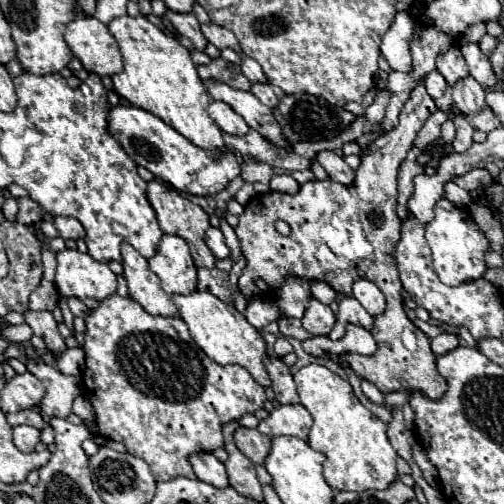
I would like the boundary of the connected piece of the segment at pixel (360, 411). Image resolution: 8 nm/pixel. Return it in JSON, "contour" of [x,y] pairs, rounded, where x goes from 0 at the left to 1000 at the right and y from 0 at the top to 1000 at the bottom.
{"contour":[[[609,724],[585,740],[589,776],[601,808],[621,827],[613,855],[613,883],[637,895],[649,915],[645,954],[665,974],[728,974],[764,970],[788,950],[788,895],[776,887],[768,867],[768,843],[748,831],[716,796],[704,788],[688,752],[673,748],[641,724]]]}

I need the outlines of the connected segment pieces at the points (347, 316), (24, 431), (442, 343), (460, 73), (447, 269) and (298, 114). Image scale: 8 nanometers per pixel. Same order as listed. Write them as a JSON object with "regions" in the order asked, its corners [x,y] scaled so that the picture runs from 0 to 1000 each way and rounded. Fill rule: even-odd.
{"regions":[[[[685,589],[673,601],[669,637],[700,641],[700,645],[712,645],[720,653],[736,653],[740,649],[740,629],[720,613],[720,605],[704,589]]],[[[38,843],[26,851],[26,879],[34,883],[34,891],[62,899],[77,879],[77,855],[62,843]]],[[[875,661],[863,673],[855,673],[855,692],[859,692],[859,700],[867,708],[899,696],[907,685],[911,685],[907,681],[907,665],[899,665],[899,661]]],[[[895,89],[883,105],[875,105],[875,113],[867,113],[867,141],[887,157],[891,169],[931,149],[927,125],[907,89]]],[[[871,395],[863,407],[863,435],[843,450],[843,470],[859,498],[863,542],[883,565],[903,569],[923,554],[954,552],[964,540],[960,508],[970,494],[970,478],[927,415],[915,415],[887,395]]],[[[565,188],[558,196],[558,204],[542,216],[542,228],[550,236],[550,244],[558,248],[565,276],[573,284],[593,284],[593,280],[645,280],[645,276],[665,276],[673,264],[681,264],[708,232],[677,212],[653,208],[645,196],[637,192],[621,192],[621,188]]]]}

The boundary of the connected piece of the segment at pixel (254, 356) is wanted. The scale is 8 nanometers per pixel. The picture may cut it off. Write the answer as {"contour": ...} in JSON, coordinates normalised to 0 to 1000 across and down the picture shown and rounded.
{"contour":[[[387,577],[379,585],[343,585],[339,597],[351,605],[359,633],[375,645],[379,669],[407,696],[411,708],[419,708],[435,724],[458,724],[458,720],[478,724],[498,740],[498,748],[514,764],[522,764],[522,768],[538,764],[534,744],[522,724],[522,712],[530,708],[526,673],[486,633],[482,621],[474,621],[458,601],[442,601],[438,593],[431,593],[427,585],[419,585],[411,577]]]}

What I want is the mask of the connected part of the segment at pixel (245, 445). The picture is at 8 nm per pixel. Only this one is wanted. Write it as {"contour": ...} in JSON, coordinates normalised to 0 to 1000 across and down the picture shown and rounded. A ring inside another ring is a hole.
{"contour":[[[478,847],[466,855],[466,883],[502,919],[522,923],[526,907],[534,903],[534,891],[538,891],[538,871],[530,863],[518,863],[510,851]]]}

